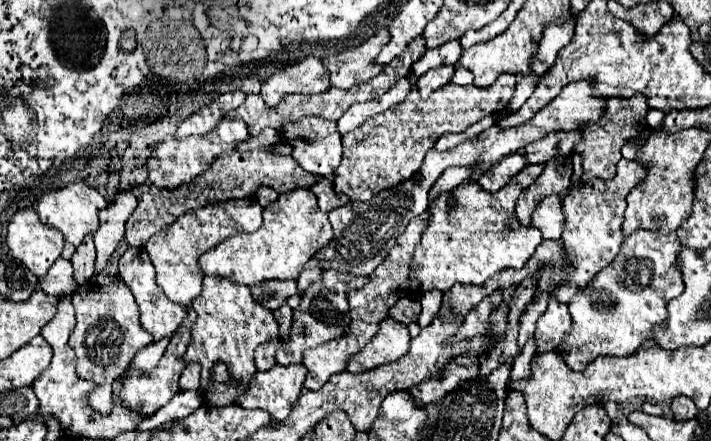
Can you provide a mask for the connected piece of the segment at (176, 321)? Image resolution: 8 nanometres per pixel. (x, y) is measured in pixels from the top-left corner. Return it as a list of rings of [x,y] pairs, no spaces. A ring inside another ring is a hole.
[[[128,247],[126,253],[120,257],[118,261],[118,271],[120,271],[120,279],[132,289],[134,297],[136,297],[136,303],[140,305],[140,323],[142,327],[156,339],[162,339],[162,337],[172,337],[174,331],[180,327],[182,319],[188,315],[188,309],[184,305],[178,305],[178,303],[172,303],[164,291],[156,284],[154,279],[154,267],[148,259],[148,253],[146,249],[142,247]]]

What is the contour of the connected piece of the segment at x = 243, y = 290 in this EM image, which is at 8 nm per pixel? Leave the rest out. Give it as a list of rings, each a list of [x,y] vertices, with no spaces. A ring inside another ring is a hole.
[[[206,277],[202,283],[202,293],[192,301],[192,309],[196,311],[196,321],[192,325],[192,341],[186,351],[186,361],[198,361],[202,365],[202,379],[200,379],[200,393],[206,403],[210,405],[228,405],[244,387],[248,379],[256,373],[254,367],[254,349],[266,341],[278,337],[276,319],[272,311],[258,307],[252,299],[250,289],[244,285],[236,285],[228,279],[220,277]],[[224,361],[232,377],[242,381],[240,387],[224,387],[224,385],[210,385],[210,369],[214,363]]]

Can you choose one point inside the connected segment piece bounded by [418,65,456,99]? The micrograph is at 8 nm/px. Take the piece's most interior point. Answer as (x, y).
(434, 79)

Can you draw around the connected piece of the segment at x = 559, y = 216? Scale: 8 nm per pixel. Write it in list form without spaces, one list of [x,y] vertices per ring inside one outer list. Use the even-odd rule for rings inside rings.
[[[550,195],[548,199],[540,201],[540,207],[532,213],[532,227],[540,229],[544,239],[560,239],[560,231],[564,225],[562,201],[558,195]]]

